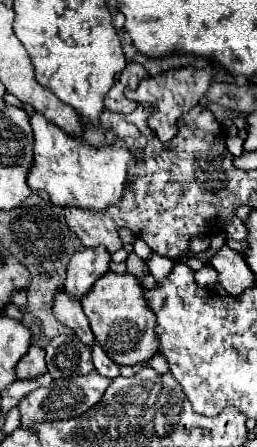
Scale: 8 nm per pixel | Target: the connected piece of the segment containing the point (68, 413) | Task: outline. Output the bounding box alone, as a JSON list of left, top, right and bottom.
[18,371,110,425]

